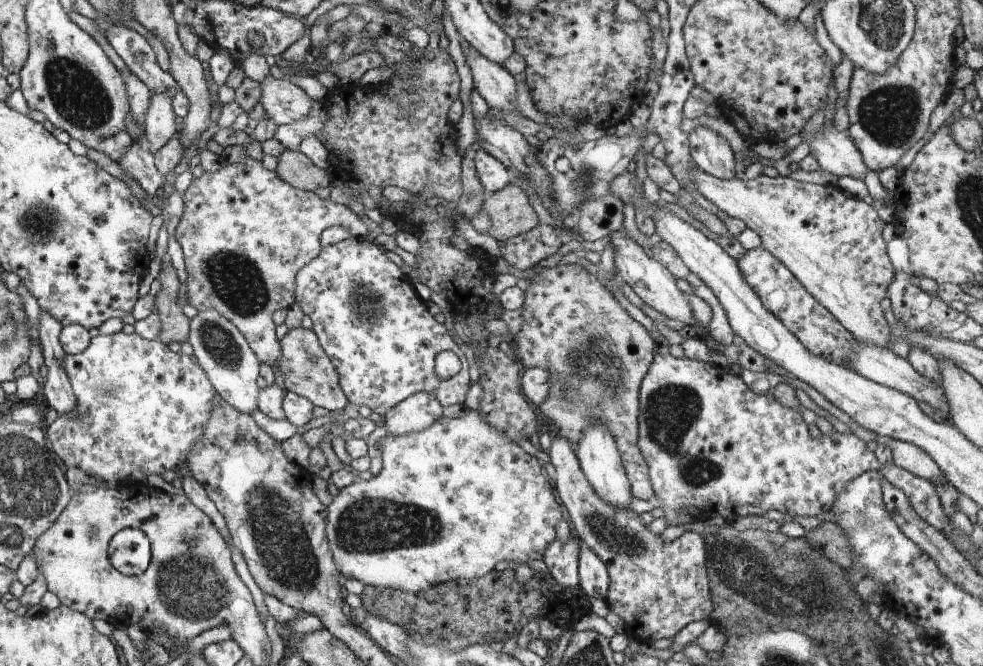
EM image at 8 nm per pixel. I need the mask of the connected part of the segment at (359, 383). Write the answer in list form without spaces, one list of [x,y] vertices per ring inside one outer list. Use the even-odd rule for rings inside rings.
[[[351,237],[322,247],[318,256],[296,276],[296,302],[312,320],[313,332],[338,372],[340,387],[350,403],[368,406],[373,412],[384,415],[398,402],[423,391],[434,392],[442,407],[464,404],[471,381],[462,348],[445,326],[428,312],[426,302],[418,297],[410,278],[373,240]],[[443,351],[454,352],[461,363],[461,373],[449,380],[438,378],[435,372],[435,360]]]

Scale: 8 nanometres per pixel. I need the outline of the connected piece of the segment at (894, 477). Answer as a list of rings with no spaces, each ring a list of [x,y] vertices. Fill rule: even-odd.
[[[659,344],[640,386],[637,447],[648,466],[654,502],[663,508],[664,519],[670,523],[669,526],[679,526],[677,516],[689,514],[691,507],[696,509],[697,518],[706,520],[716,513],[728,514],[735,519],[749,515],[762,516],[768,510],[780,511],[785,516],[816,517],[832,509],[836,496],[846,488],[846,482],[868,470],[881,472],[888,482],[898,486],[908,496],[918,516],[934,528],[946,530],[946,526],[952,523],[952,518],[942,509],[934,484],[899,468],[895,463],[882,466],[875,452],[853,433],[823,435],[820,440],[812,438],[802,414],[782,406],[773,394],[756,394],[740,375],[733,375],[728,367],[674,358],[668,347]]]

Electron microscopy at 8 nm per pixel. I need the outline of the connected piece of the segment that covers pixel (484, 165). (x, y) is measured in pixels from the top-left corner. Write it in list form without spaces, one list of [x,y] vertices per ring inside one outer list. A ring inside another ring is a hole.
[[[480,149],[476,152],[474,166],[482,187],[488,192],[494,193],[509,185],[510,178],[508,178],[506,166],[486,150]]]

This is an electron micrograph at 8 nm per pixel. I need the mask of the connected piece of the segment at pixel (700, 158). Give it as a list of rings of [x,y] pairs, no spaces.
[[[698,126],[687,134],[690,155],[693,162],[704,173],[733,183],[736,176],[736,162],[728,140],[718,131]]]

